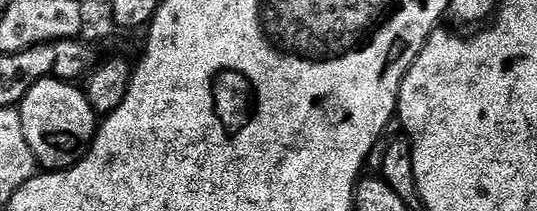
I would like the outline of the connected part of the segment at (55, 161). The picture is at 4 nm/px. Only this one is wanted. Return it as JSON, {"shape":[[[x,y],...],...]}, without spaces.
{"shape":[[[43,79],[18,104],[22,133],[34,149],[37,164],[45,172],[64,171],[86,154],[96,136],[98,116],[79,86],[63,79]]]}

